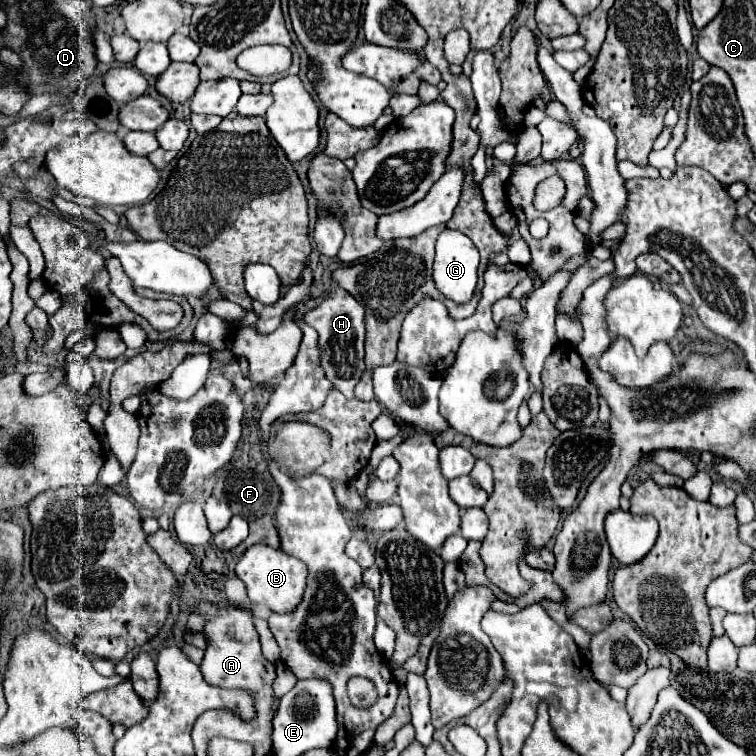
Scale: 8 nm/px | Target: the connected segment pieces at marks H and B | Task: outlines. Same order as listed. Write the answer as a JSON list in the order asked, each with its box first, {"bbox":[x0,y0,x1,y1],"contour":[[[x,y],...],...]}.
[{"bbox":[305,286,365,398],"contour":[[[333,286],[329,292],[329,298],[305,314],[305,322],[313,326],[319,334],[321,362],[323,362],[323,368],[327,370],[327,378],[331,378],[335,388],[341,390],[345,398],[353,398],[353,388],[365,370],[365,360],[363,360],[365,358],[365,350],[363,350],[365,310],[363,306],[347,290]]]},{"bbox":[235,544,307,614],"contour":[[[255,544],[245,550],[235,566],[235,574],[245,582],[249,600],[253,604],[265,604],[277,614],[287,614],[295,610],[299,598],[303,598],[303,590],[307,584],[307,568],[301,560],[283,554],[283,550],[275,550],[267,544]]]}]

